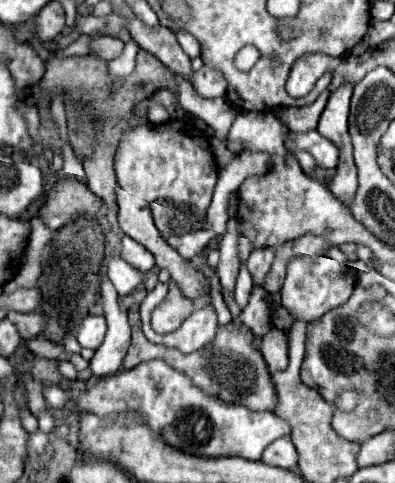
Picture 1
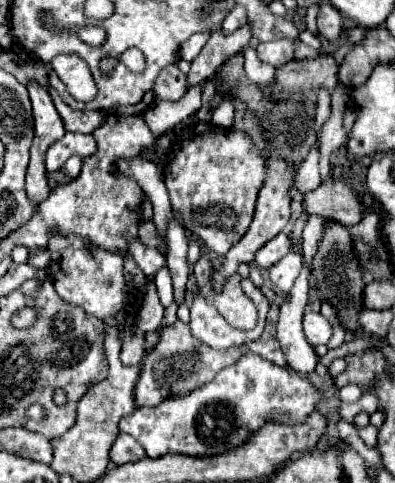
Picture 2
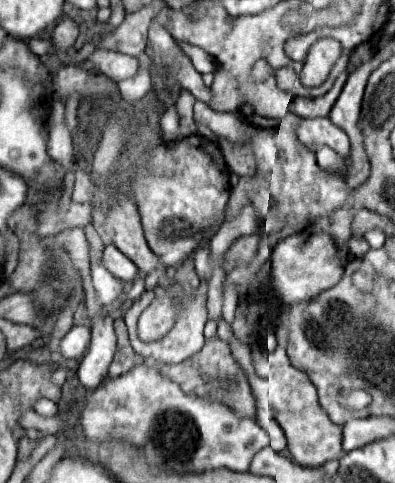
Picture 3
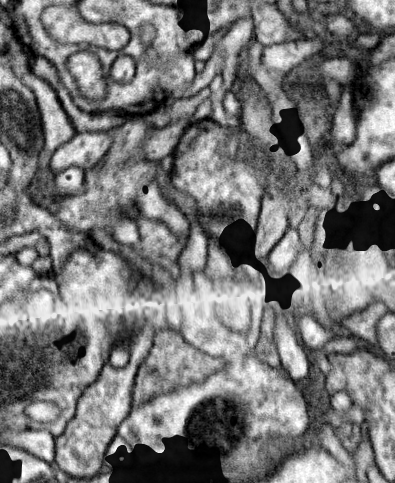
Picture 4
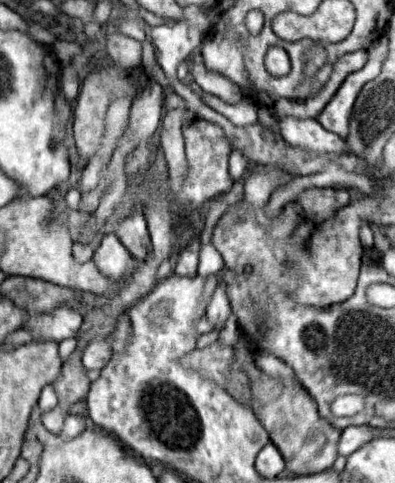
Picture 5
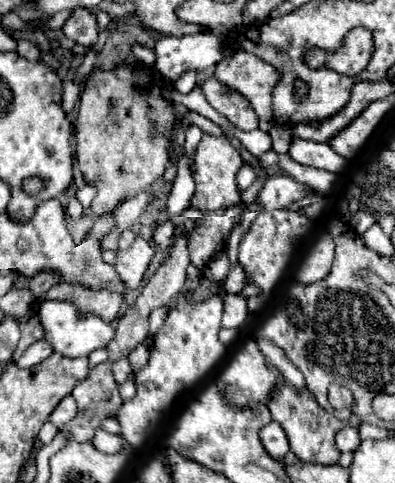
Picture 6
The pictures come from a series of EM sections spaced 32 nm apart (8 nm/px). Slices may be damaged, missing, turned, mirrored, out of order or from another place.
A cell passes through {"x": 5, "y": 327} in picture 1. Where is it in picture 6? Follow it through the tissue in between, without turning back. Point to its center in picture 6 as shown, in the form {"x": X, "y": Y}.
{"x": 0, "y": 345}

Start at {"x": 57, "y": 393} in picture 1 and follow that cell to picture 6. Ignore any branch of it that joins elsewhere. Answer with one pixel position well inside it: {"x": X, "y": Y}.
{"x": 63, "y": 415}

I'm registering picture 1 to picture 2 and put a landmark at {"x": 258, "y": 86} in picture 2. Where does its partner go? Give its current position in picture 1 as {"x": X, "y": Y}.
{"x": 123, "y": 82}

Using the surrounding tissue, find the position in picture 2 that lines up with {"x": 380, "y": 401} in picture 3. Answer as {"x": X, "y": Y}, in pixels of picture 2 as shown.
{"x": 15, "y": 414}

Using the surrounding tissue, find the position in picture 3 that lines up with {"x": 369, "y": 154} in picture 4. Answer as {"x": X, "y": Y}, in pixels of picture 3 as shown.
{"x": 33, "y": 169}

